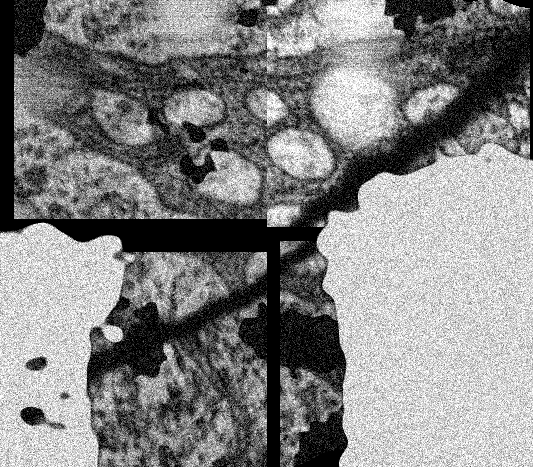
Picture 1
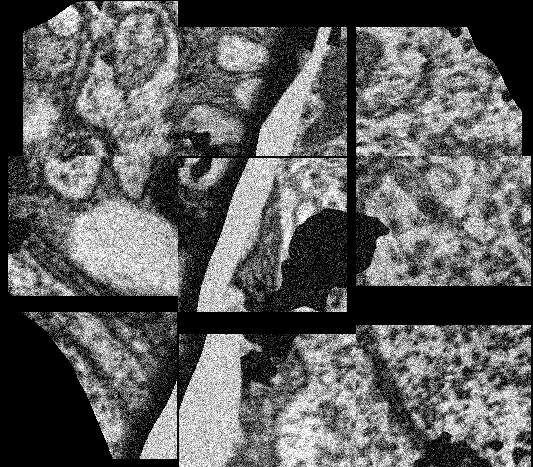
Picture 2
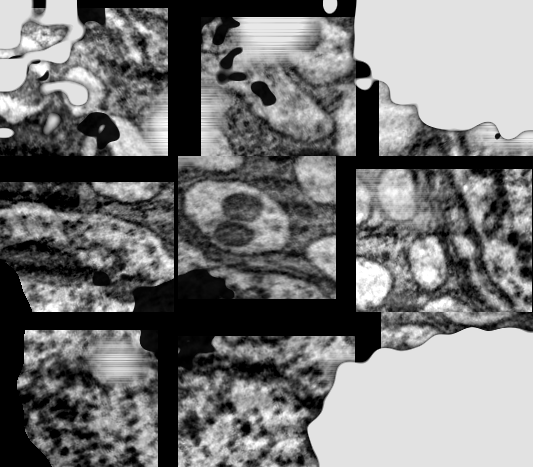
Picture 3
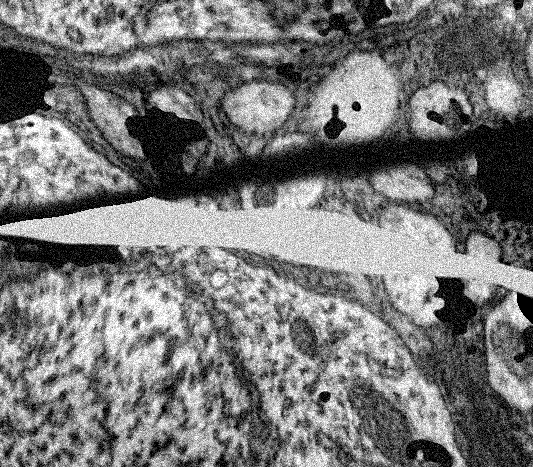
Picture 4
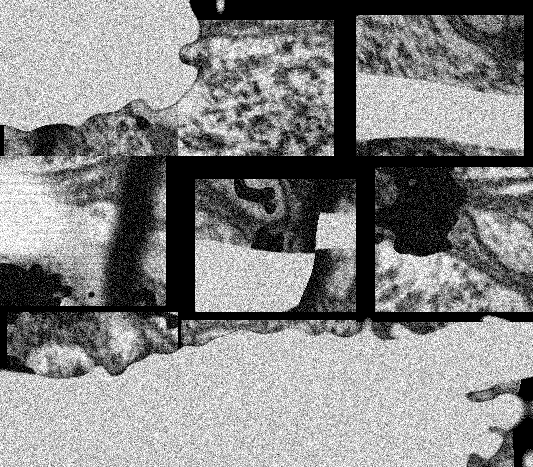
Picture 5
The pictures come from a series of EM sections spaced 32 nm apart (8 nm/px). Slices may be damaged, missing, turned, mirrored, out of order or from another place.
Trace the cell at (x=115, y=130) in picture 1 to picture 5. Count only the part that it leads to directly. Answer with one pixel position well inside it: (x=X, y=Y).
(x=509, y=239)

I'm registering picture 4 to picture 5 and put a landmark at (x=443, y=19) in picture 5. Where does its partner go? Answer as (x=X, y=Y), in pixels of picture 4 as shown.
(x=97, y=154)

